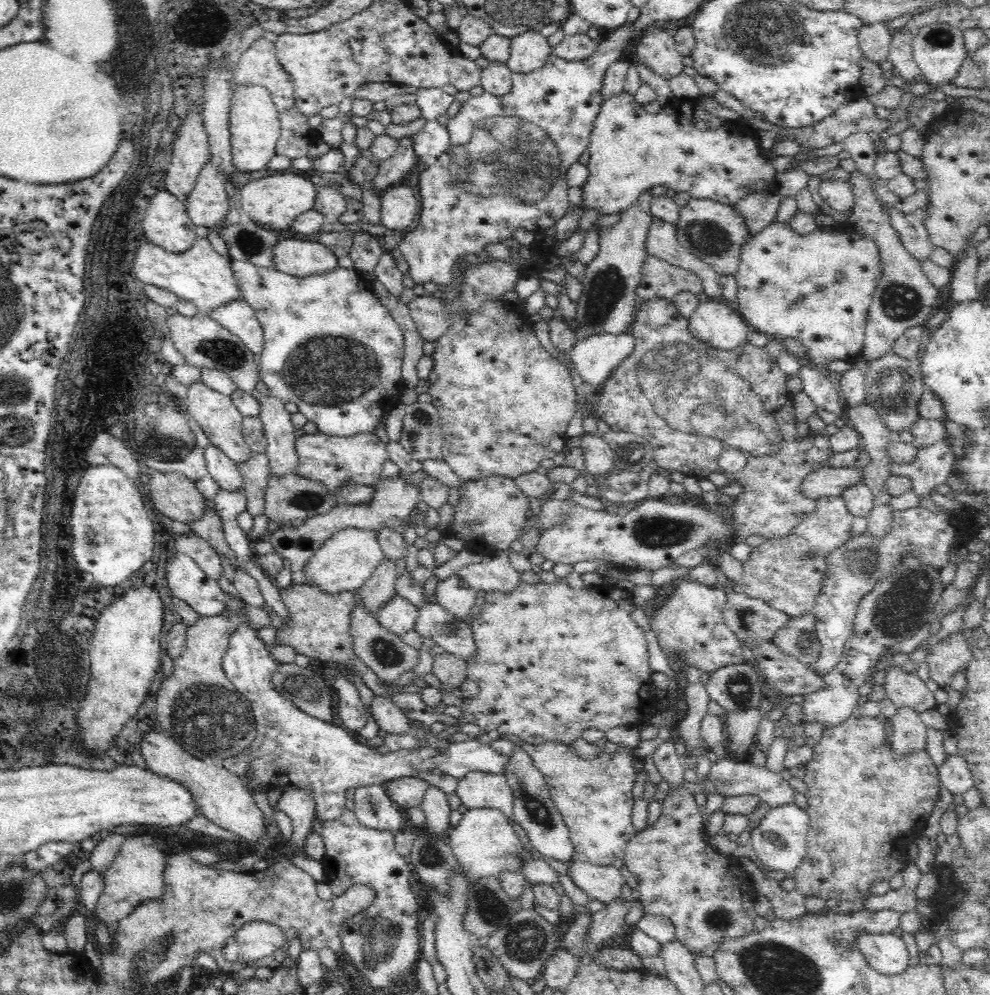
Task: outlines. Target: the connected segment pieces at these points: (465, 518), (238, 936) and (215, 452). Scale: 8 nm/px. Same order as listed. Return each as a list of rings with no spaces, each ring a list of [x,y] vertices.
[[[490,476],[476,481],[462,482],[459,503],[454,508],[454,520],[450,536],[462,539],[465,547],[474,553],[489,554],[510,550],[512,542],[523,536],[524,527],[532,525],[528,520],[530,497],[517,486],[514,479]]]
[[[256,920],[248,922],[226,942],[223,955],[228,962],[251,964],[276,951],[283,951],[287,944],[280,926]]]
[[[213,444],[206,446],[205,461],[208,474],[222,490],[236,492],[240,486],[243,486],[238,463],[228,458],[224,452]]]

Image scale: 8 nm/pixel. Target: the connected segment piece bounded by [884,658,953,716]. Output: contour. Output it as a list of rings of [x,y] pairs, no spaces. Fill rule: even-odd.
[[[902,658],[889,663],[886,674],[885,690],[887,698],[892,700],[896,707],[912,707],[916,712],[936,709],[942,715],[948,716],[953,710],[947,704],[936,705],[934,692],[927,684],[918,678],[916,673],[908,673],[901,669]]]

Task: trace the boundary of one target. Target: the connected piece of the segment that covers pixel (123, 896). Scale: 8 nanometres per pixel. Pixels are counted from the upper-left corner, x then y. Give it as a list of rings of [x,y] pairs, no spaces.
[[[129,835],[105,872],[105,888],[96,904],[97,920],[110,928],[133,914],[138,906],[165,894],[164,868],[168,855],[158,849],[157,836]]]

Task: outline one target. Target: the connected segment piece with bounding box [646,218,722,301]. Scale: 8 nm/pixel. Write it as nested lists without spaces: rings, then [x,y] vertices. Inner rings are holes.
[[[652,218],[646,238],[646,248],[650,255],[660,257],[674,266],[679,266],[699,276],[702,286],[704,286],[703,293],[714,301],[721,301],[722,287],[718,281],[720,275],[678,243],[676,225],[660,218]]]

